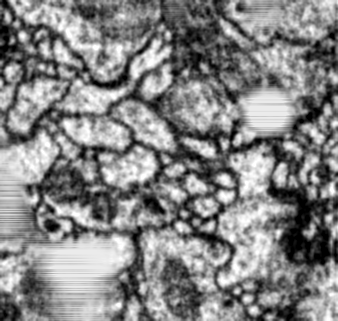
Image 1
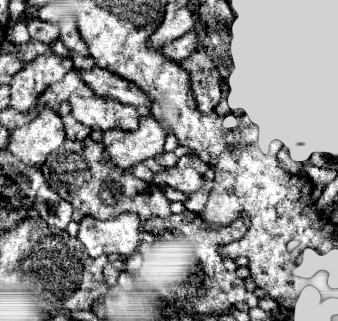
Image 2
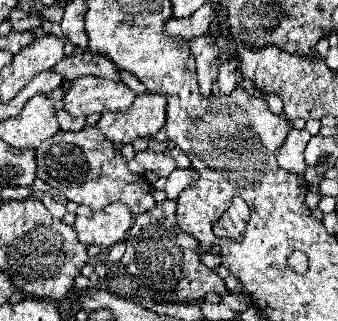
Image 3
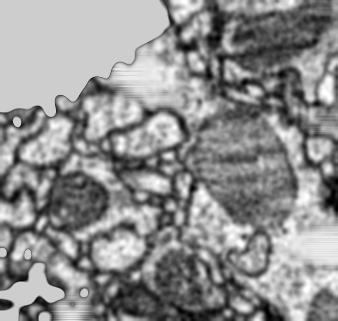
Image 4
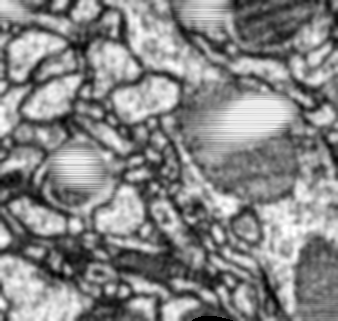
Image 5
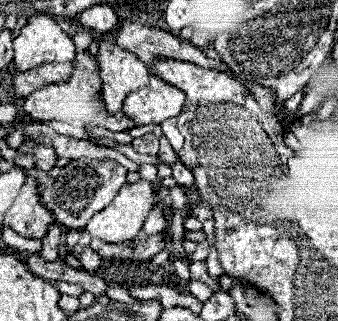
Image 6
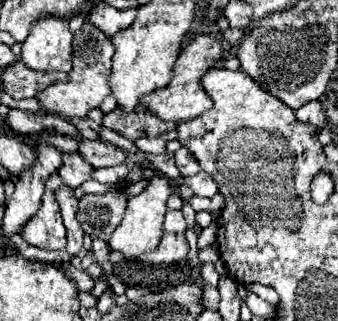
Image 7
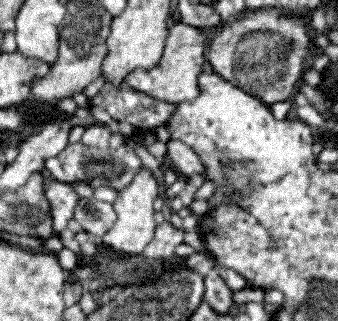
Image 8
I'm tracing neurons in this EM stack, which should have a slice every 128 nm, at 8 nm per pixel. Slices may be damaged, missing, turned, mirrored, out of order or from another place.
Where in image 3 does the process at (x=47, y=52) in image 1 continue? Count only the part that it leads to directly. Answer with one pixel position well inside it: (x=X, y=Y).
(x=20, y=21)

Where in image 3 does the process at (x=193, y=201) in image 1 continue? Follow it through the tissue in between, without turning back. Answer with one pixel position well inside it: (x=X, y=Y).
(x=164, y=166)

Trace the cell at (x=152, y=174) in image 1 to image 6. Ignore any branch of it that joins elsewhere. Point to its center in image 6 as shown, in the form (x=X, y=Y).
(x=160, y=102)

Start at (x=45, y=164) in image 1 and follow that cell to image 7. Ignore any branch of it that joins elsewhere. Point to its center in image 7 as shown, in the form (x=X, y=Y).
(x=91, y=51)

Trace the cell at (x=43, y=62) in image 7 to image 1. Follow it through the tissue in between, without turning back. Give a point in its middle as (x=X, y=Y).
(x=35, y=96)

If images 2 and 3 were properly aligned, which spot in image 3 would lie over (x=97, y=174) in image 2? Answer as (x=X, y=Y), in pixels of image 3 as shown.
(x=89, y=163)

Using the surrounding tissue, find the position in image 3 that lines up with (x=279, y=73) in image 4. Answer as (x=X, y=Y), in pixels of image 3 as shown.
(x=272, y=60)

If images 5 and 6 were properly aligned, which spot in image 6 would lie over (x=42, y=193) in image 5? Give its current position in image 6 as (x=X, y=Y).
(x=39, y=197)

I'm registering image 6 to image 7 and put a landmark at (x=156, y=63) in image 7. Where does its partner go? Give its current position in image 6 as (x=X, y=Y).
(x=140, y=58)

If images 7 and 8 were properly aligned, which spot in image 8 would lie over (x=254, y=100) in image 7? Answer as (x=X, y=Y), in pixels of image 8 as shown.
(x=235, y=95)

